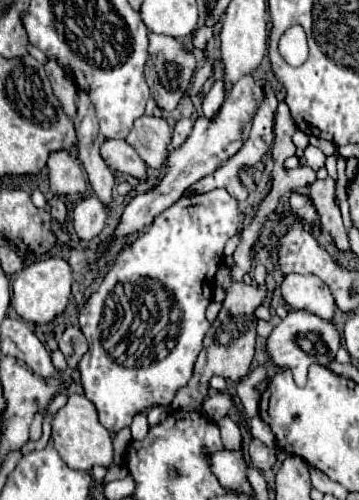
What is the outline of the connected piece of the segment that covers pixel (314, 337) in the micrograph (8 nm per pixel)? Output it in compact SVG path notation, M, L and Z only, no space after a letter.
M290 310L288 316L266 338L264 354L274 366L292 370L296 384L302 386L302 384L306 384L308 366L312 362L316 362L316 364L332 362L338 348L340 348L340 336L338 336L332 322L324 322L318 316L314 316L310 312L304 312L304 310Z

